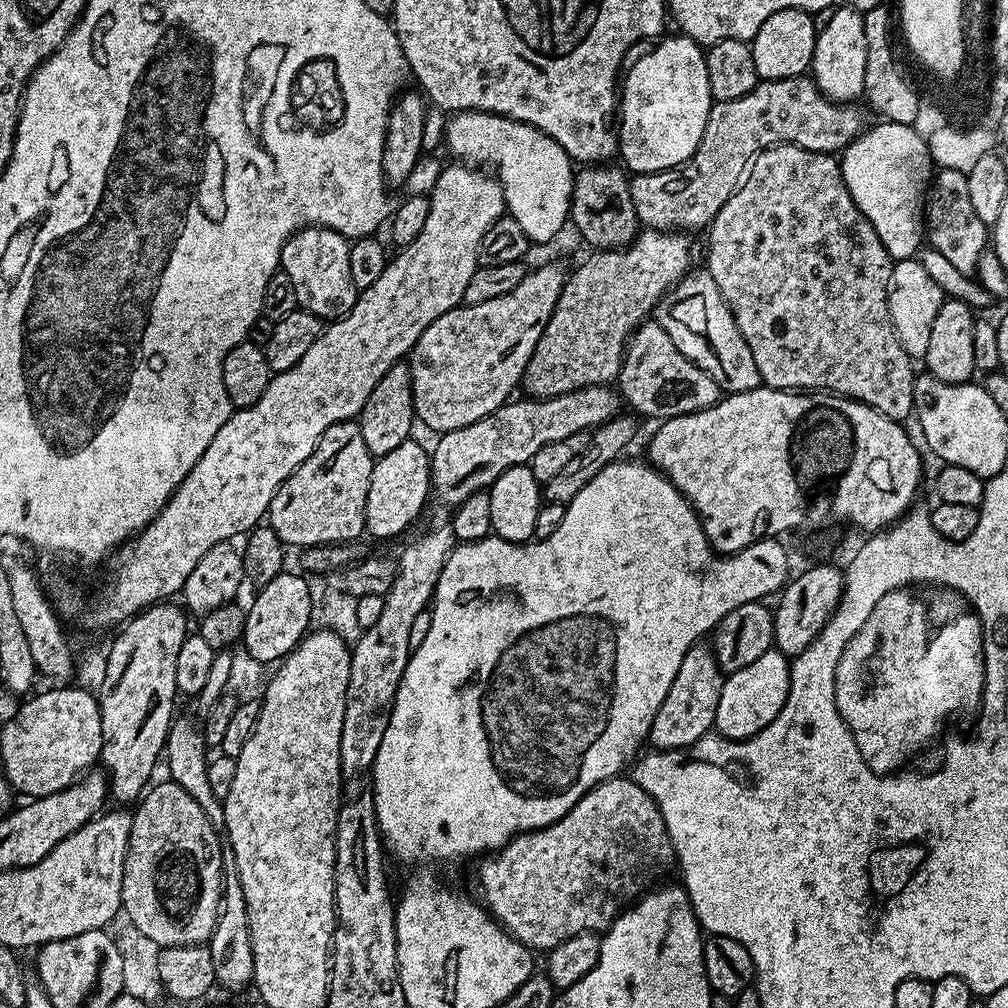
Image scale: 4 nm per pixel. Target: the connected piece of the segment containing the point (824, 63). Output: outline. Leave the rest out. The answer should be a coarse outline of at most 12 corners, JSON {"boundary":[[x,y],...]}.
{"boundary":[[837,7],[819,29],[810,75],[822,95],[856,102],[866,82],[866,30]]}

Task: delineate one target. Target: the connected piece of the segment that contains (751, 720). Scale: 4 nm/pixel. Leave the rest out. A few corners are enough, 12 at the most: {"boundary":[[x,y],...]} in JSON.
{"boundary":[[775,650],[727,673],[715,731],[749,740],[786,702],[789,657]]}

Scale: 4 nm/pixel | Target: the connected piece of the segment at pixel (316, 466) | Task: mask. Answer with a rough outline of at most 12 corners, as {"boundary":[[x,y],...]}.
{"boundary":[[330,425],[278,486],[267,527],[296,550],[359,541],[374,457]]}

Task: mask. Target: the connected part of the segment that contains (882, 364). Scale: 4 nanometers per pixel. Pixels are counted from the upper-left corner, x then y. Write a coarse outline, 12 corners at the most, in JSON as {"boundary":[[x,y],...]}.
{"boundary":[[827,152],[706,229],[770,388],[913,415],[893,259]]}

